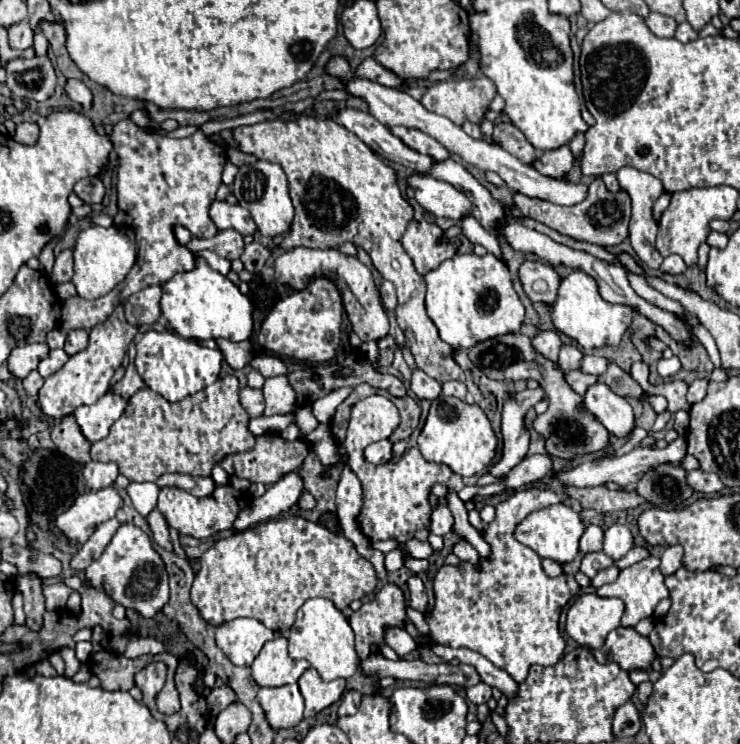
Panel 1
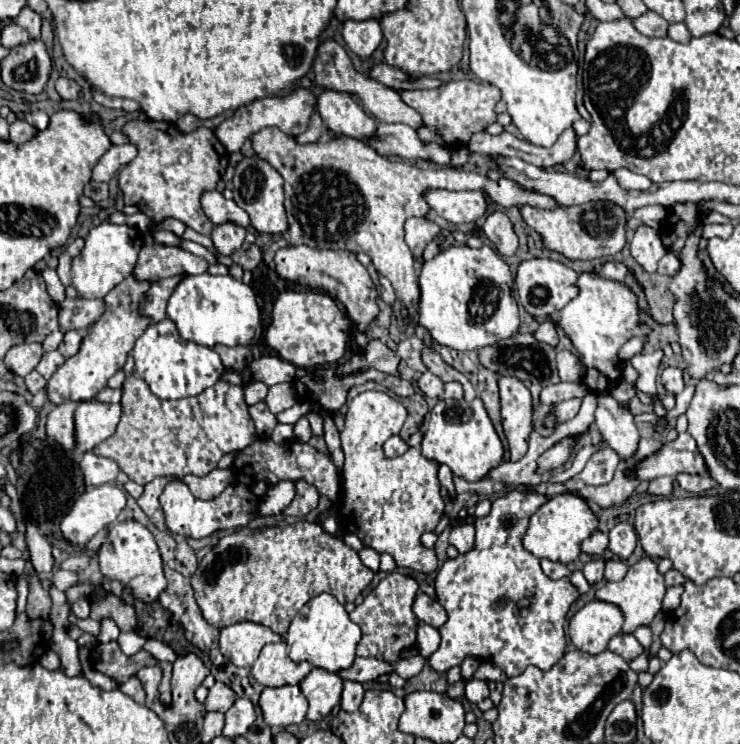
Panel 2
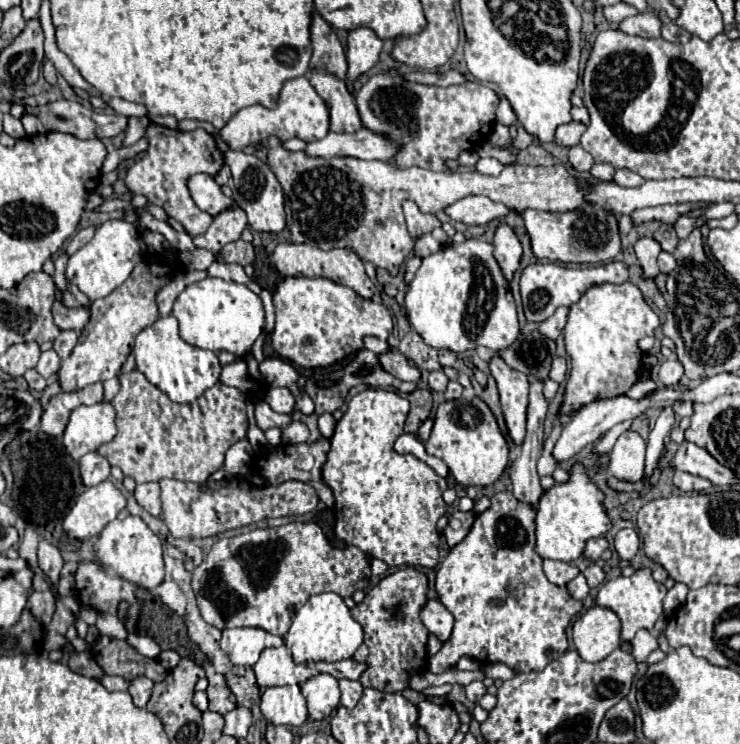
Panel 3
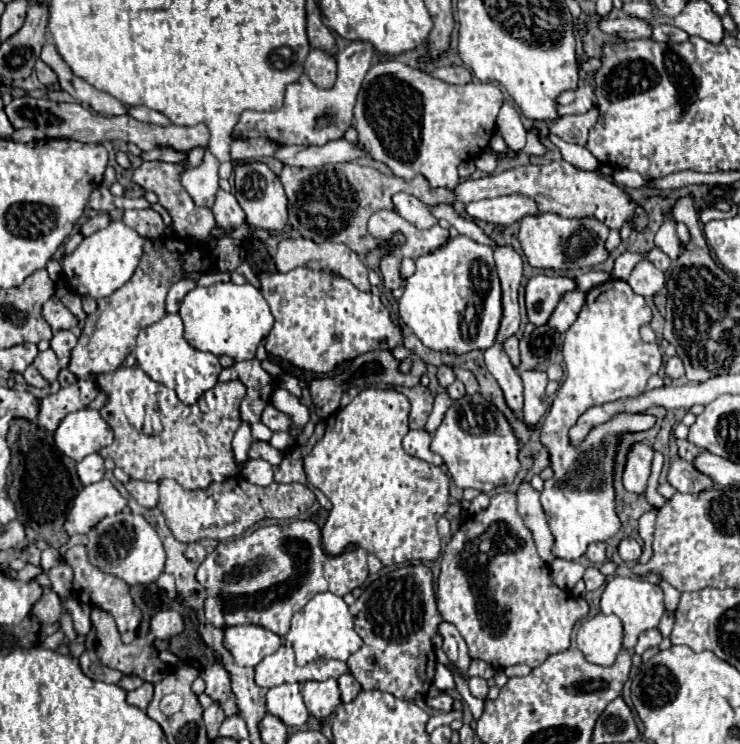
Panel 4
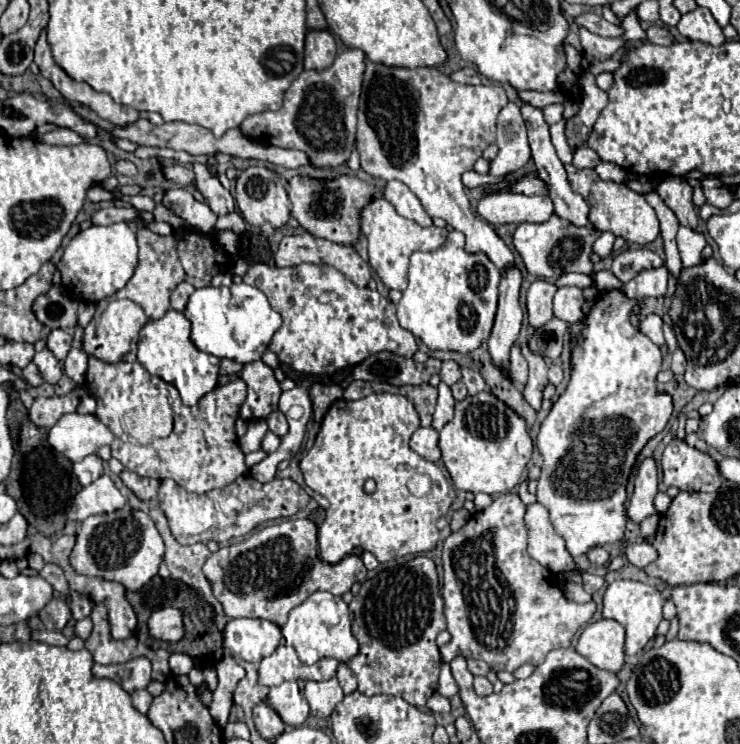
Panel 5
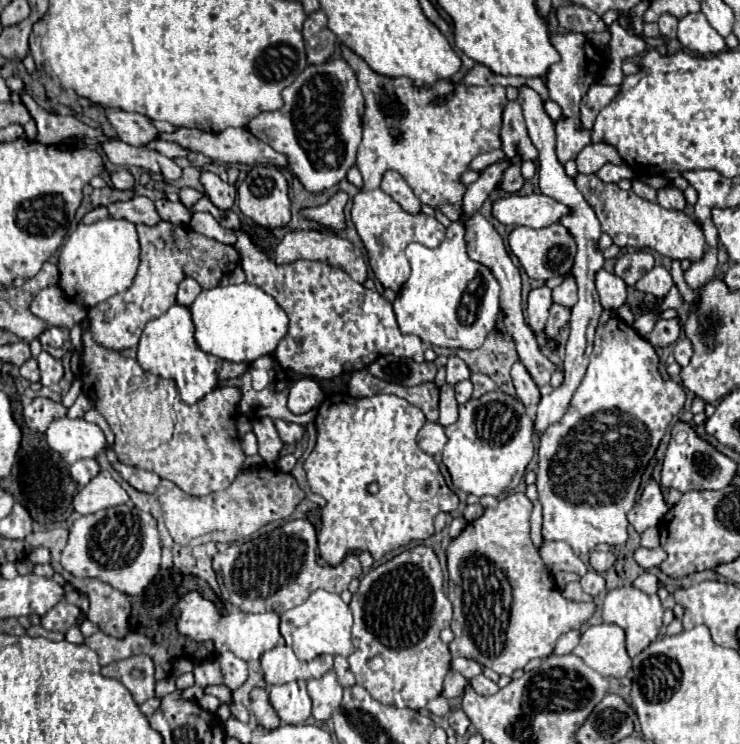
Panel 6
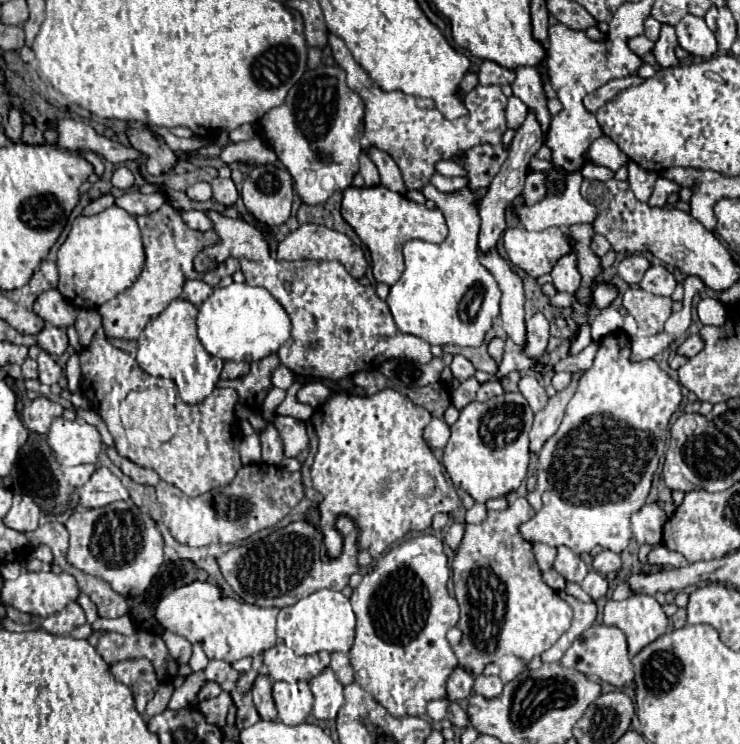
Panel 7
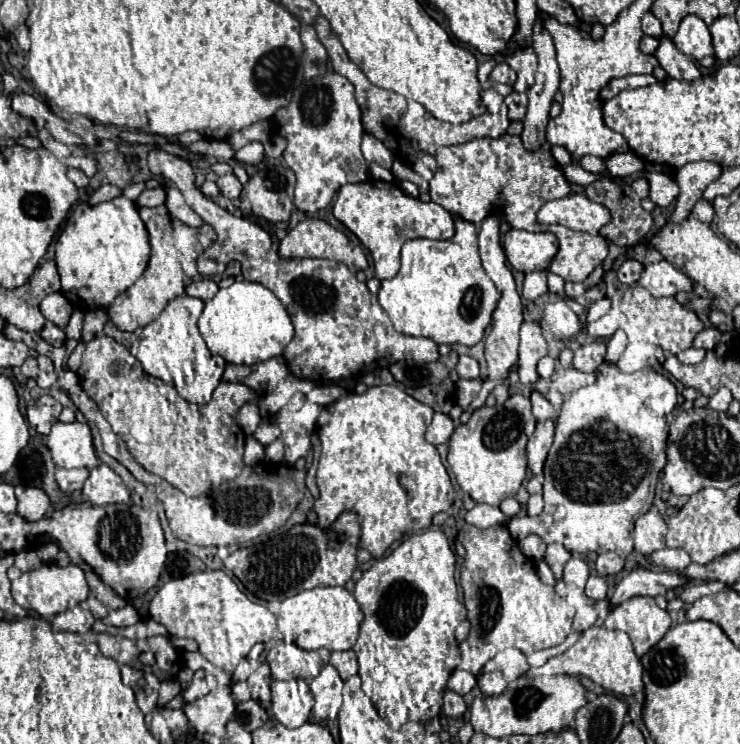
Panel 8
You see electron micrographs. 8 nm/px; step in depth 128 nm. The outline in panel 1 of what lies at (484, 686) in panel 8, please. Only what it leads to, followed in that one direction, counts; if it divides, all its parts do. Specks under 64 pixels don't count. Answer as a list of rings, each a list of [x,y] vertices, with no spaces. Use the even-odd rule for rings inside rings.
[[[480,682],[480,684],[476,684],[476,686],[470,686],[470,688],[466,690],[466,694],[468,694],[468,698],[470,698],[474,704],[486,704],[486,702],[492,698],[492,688],[490,688],[488,684]]]

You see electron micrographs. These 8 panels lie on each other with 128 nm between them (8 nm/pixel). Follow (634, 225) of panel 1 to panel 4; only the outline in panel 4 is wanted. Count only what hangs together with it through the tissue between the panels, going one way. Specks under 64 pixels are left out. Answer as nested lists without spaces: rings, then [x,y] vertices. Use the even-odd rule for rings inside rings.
[[[616,170],[612,178],[620,188],[642,188],[648,184],[638,172],[632,172],[632,170]],[[642,260],[634,266],[628,284],[640,296],[654,296],[664,288],[666,280],[664,280],[664,272],[660,272],[652,262]]]

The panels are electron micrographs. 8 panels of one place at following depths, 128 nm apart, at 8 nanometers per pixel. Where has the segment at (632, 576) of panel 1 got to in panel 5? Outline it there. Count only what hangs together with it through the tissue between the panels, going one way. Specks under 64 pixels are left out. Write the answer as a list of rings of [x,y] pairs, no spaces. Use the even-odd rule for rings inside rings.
[[[614,580],[608,584],[604,592],[604,618],[612,618],[620,622],[626,630],[626,656],[640,654],[646,644],[652,640],[660,620],[662,620],[662,606],[664,596],[650,584],[642,584],[636,580]]]

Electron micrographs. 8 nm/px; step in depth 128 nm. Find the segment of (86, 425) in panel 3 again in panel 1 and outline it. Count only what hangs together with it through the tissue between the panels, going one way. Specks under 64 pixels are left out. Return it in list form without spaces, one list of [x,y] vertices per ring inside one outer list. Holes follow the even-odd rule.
[[[108,390],[92,406],[76,408],[74,418],[76,418],[82,434],[86,436],[86,440],[96,442],[96,440],[102,440],[108,434],[110,426],[122,416],[126,404],[128,402],[120,394],[116,394],[114,390]]]

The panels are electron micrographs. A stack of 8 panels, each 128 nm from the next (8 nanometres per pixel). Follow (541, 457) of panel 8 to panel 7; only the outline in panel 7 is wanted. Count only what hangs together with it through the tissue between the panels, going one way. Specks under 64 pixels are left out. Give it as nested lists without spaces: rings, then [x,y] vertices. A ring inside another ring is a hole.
[[[574,372],[572,374],[572,382],[556,392],[556,396],[548,398],[548,404],[534,414],[534,426],[530,430],[530,450],[532,452],[540,452],[542,444],[548,440],[548,436],[552,436],[556,432],[556,428],[560,426],[562,422],[562,416],[564,416],[564,410],[572,398],[572,394],[576,392],[576,386],[578,386],[578,380],[582,378],[584,372]]]

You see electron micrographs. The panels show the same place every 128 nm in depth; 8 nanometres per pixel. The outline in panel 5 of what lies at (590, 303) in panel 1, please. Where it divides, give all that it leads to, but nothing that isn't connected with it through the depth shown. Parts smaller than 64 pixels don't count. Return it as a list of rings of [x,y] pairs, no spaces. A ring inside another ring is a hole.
[[[610,290],[610,292],[598,292],[588,316],[584,318],[584,330],[580,332],[578,338],[572,338],[572,354],[570,354],[570,382],[566,386],[566,390],[560,394],[560,398],[554,402],[550,414],[544,418],[540,432],[538,432],[538,450],[544,456],[544,464],[542,464],[542,476],[538,480],[538,502],[542,506],[548,508],[550,512],[550,520],[554,530],[566,540],[566,550],[576,558],[580,554],[586,554],[590,548],[594,546],[602,546],[602,544],[614,544],[620,542],[624,538],[624,528],[626,528],[626,514],[624,514],[624,502],[626,502],[626,480],[630,474],[632,464],[636,462],[638,452],[644,448],[644,444],[656,436],[658,432],[664,430],[666,422],[670,420],[672,414],[672,398],[668,394],[658,394],[656,392],[656,374],[660,372],[662,366],[662,352],[660,348],[648,338],[644,336],[640,330],[636,330],[630,322],[630,312],[632,308],[638,304],[638,300],[628,298],[622,290]]]

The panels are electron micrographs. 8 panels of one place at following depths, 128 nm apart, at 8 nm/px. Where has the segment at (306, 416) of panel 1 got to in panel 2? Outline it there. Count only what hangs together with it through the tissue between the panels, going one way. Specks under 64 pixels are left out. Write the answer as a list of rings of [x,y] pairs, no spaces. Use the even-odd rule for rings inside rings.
[[[302,416],[302,418],[294,424],[294,434],[296,434],[296,438],[298,438],[300,442],[308,442],[308,440],[310,440],[312,432],[310,432],[310,422],[308,422],[306,416]]]

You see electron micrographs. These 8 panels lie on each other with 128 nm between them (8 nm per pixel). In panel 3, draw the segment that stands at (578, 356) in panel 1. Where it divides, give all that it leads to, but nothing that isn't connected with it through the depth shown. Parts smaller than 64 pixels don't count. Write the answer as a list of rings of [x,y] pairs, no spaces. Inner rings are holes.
[[[554,358],[554,362],[552,362],[552,370],[550,370],[550,378],[562,384],[562,382],[566,380],[566,372],[568,372],[566,358]]]

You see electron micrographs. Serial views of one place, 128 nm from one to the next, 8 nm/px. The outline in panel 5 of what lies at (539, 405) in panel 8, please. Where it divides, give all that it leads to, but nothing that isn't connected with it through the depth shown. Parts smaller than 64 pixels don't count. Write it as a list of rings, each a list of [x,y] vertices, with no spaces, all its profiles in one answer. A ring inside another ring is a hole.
[[[512,346],[509,361],[510,378],[512,378],[516,384],[524,386],[524,384],[526,384],[526,378],[528,378],[528,366],[526,366],[526,360],[524,360],[519,346]]]

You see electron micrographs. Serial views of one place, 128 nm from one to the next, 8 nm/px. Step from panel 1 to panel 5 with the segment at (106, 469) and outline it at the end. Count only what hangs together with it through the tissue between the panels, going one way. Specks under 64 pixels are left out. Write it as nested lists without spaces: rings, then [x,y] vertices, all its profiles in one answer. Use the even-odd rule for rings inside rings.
[[[90,454],[84,460],[74,464],[74,474],[78,476],[82,486],[88,486],[90,482],[102,476],[102,460],[96,454]]]

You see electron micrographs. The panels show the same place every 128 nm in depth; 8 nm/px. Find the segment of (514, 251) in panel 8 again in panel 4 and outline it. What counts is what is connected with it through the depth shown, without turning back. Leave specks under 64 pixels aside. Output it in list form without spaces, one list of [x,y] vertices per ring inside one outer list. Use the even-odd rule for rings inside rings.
[[[536,214],[522,218],[518,240],[532,266],[550,270],[574,270],[600,264],[610,256],[608,250],[604,248],[608,232],[610,228],[604,222],[590,216],[562,218],[558,214]]]

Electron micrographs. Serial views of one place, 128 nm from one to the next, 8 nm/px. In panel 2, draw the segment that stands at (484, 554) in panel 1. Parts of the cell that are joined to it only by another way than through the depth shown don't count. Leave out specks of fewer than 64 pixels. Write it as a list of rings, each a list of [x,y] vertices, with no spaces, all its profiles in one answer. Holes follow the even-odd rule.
[[[440,466],[438,478],[440,478],[440,484],[448,490],[448,498],[456,500],[456,490],[454,490],[454,482],[452,482],[452,470],[448,466]]]

